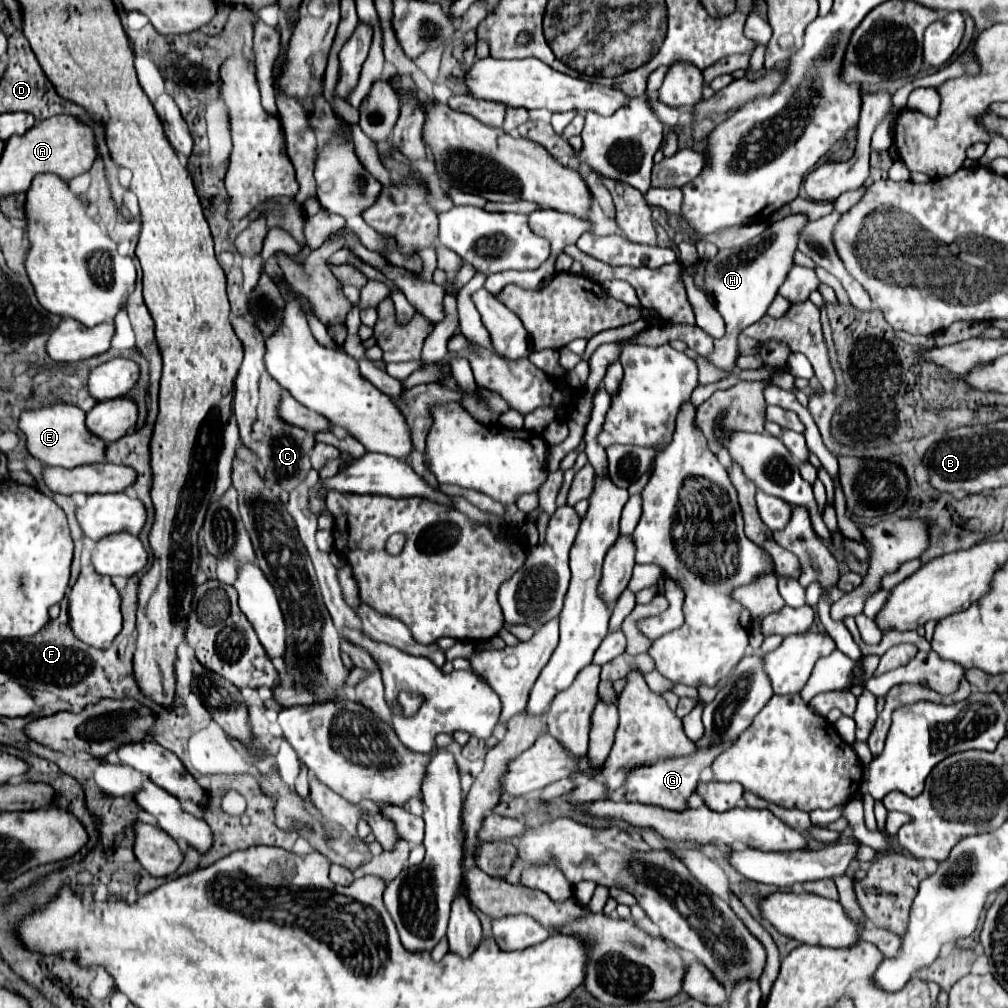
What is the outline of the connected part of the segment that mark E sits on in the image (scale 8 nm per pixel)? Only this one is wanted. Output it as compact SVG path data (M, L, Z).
M56 403L40 409L22 411L18 429L26 435L26 447L32 457L36 457L42 465L54 467L76 467L84 463L100 463L104 461L106 443L94 437L84 425L86 413L68 403Z

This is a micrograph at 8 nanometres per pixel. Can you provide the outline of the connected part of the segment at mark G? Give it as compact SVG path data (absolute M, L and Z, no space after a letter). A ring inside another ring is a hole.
M710 747L710 749L698 749L696 753L688 755L688 757L672 757L672 759L658 759L654 763L646 763L640 767L634 767L628 777L626 777L626 801L630 803L650 803L656 807L666 807L666 809L674 809L674 811L682 811L686 809L686 799L688 795L696 789L698 785L698 775L706 765L712 765L712 761L716 759L716 755L726 749L724 747Z

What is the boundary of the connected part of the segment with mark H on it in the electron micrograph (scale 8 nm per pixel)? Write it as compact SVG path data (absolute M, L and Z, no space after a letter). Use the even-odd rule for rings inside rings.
M790 215L782 221L772 223L762 235L754 237L750 243L734 249L722 249L714 259L706 261L704 277L708 299L726 321L726 335L714 341L714 353L710 355L710 361L716 367L734 367L738 357L738 335L742 329L766 315L772 299L778 293L778 287L784 283L786 273L794 265L792 255L796 251L798 233L806 225L806 221L806 215Z

